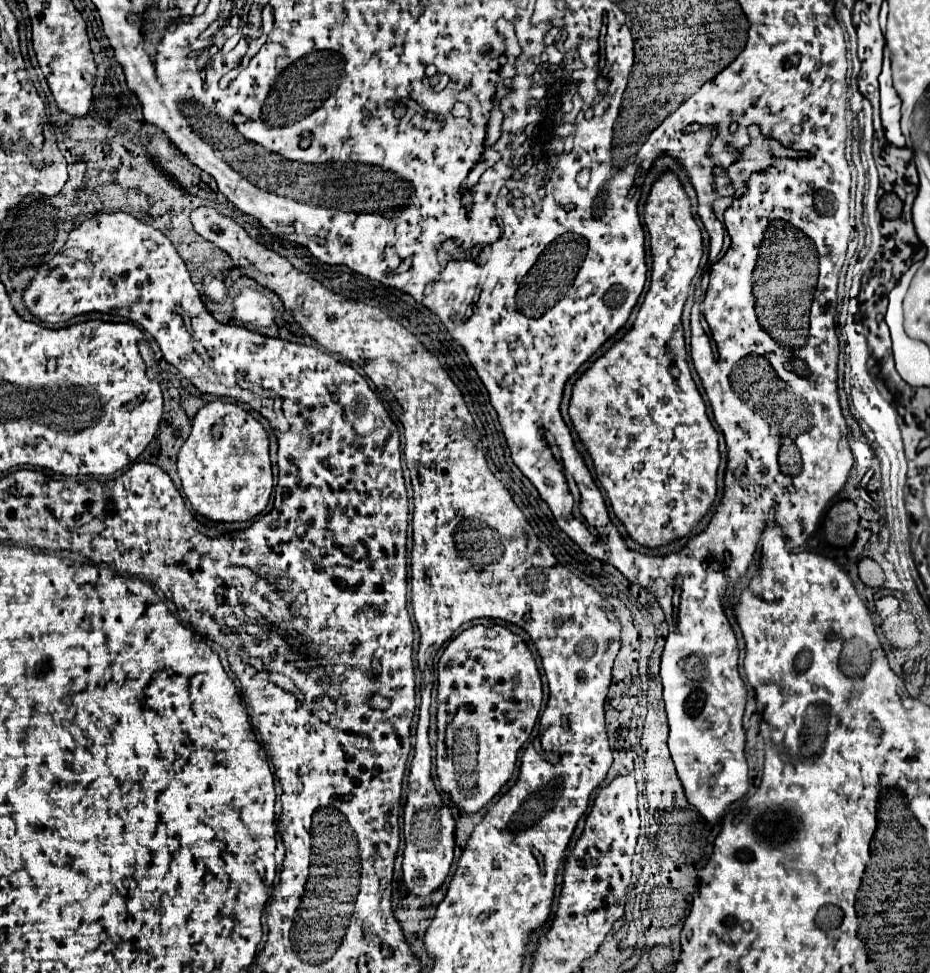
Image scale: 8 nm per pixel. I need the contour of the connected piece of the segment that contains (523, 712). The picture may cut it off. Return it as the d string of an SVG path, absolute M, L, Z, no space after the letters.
M472 625L448 643L438 663L438 745L436 771L442 789L466 813L484 809L514 773L518 749L528 741L542 705L542 681L522 637L502 625Z

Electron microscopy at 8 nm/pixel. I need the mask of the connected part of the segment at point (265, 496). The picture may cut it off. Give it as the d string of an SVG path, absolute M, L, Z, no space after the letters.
M224 401L206 403L198 409L192 421L192 433L180 449L178 473L180 471L184 495L200 515L228 523L250 521L264 511L272 491L268 433L260 421L238 405Z

